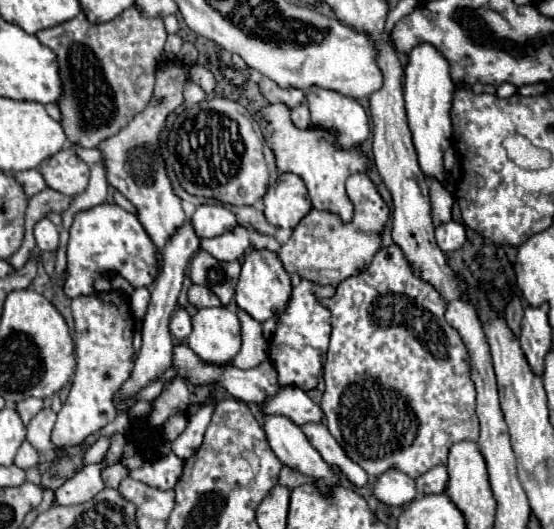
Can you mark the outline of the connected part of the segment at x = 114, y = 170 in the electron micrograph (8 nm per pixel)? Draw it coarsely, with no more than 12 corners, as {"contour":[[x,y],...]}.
{"contour":[[199,64],[157,68],[153,100],[99,144],[107,180],[135,204],[157,248],[187,220],[159,148],[185,80],[213,94]]}

